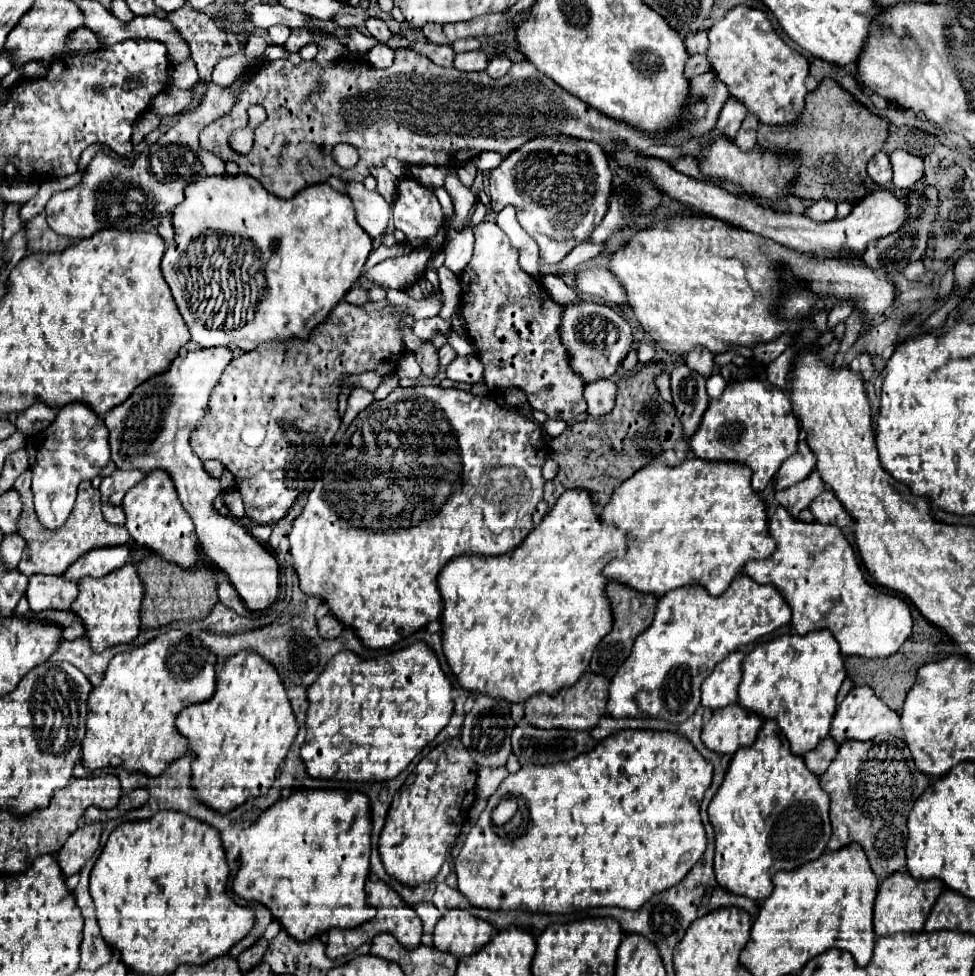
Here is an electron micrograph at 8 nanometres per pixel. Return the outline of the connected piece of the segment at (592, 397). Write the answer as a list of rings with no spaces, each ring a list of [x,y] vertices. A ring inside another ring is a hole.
[[[602,379],[596,383],[590,383],[584,387],[584,397],[588,403],[586,413],[592,417],[602,417],[612,411],[614,397],[616,397],[616,385],[610,379]]]

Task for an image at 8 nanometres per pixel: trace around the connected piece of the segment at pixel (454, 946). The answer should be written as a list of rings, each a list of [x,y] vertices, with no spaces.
[[[450,909],[434,929],[434,947],[464,959],[464,955],[480,951],[494,933],[496,929],[488,921],[476,919],[464,909]]]

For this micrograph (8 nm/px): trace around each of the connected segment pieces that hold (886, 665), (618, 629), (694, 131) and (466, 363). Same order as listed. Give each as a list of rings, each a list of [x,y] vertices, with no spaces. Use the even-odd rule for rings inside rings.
[[[910,603],[910,609],[912,609],[912,619],[914,619],[912,637],[900,647],[900,651],[896,655],[886,657],[884,661],[868,661],[864,657],[848,657],[844,661],[846,675],[854,681],[854,685],[856,687],[860,687],[860,685],[872,687],[872,691],[896,713],[900,713],[906,693],[910,691],[910,685],[916,681],[916,669],[922,667],[924,663],[940,661],[940,659],[946,659],[956,653],[956,645],[952,645],[952,641],[938,627],[930,625],[912,603]]]
[[[608,583],[604,591],[606,591],[606,597],[608,597],[610,607],[612,607],[612,631],[594,649],[592,659],[590,659],[590,669],[592,669],[592,673],[598,673],[598,675],[612,679],[616,669],[628,659],[628,653],[634,645],[634,639],[644,629],[648,629],[648,625],[652,623],[652,617],[654,617],[654,611],[656,611],[656,597],[636,593],[628,587],[624,589],[624,585],[616,585],[616,583]]]
[[[396,49],[394,65],[388,69],[376,69],[368,61],[358,59],[330,61],[326,67],[318,67],[316,61],[302,61],[300,65],[292,67],[278,67],[278,61],[268,61],[238,91],[240,95],[232,113],[210,123],[200,131],[200,147],[212,151],[222,161],[234,161],[244,175],[258,179],[264,185],[264,189],[268,189],[280,199],[294,197],[308,185],[326,183],[326,179],[332,175],[346,183],[364,181],[370,175],[368,173],[370,165],[382,165],[386,157],[396,157],[402,163],[412,165],[436,165],[456,169],[484,151],[496,151],[502,157],[508,157],[512,151],[520,149],[530,139],[554,137],[554,135],[568,135],[596,141],[608,155],[616,151],[616,145],[628,145],[634,151],[646,149],[650,145],[682,145],[690,137],[698,137],[712,131],[720,115],[720,109],[724,107],[730,95],[726,85],[718,81],[714,73],[692,77],[690,97],[682,113],[680,125],[674,131],[668,131],[668,135],[646,135],[626,123],[620,123],[600,113],[598,109],[592,109],[588,103],[564,91],[560,85],[556,85],[550,77],[540,73],[528,61],[516,61],[504,77],[492,79],[486,71],[464,73],[454,67],[450,69],[438,67],[428,57],[418,55],[410,49]],[[250,105],[262,105],[266,109],[266,121],[258,125],[254,131],[252,151],[248,155],[238,155],[230,149],[228,135],[234,129],[242,129],[248,125],[246,109]],[[338,143],[348,143],[356,147],[356,151],[360,153],[360,161],[352,169],[342,169],[334,161],[332,147]]]
[[[470,355],[470,357],[456,357],[448,369],[446,369],[448,379],[452,381],[462,381],[462,383],[482,383],[484,381],[484,365],[480,365],[480,359]]]

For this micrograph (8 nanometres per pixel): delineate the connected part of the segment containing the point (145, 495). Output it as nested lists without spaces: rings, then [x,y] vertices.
[[[156,469],[148,473],[140,485],[130,489],[122,501],[122,509],[126,515],[124,527],[128,529],[132,541],[140,547],[154,551],[156,555],[164,557],[168,563],[174,563],[182,569],[194,569],[198,563],[198,537],[194,531],[194,523],[188,517],[186,509],[180,505],[176,489],[168,473]]]

